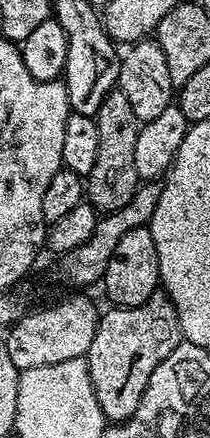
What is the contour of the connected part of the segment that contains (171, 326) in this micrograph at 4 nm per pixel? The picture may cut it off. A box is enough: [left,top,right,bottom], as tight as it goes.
[87,290,182,421]

